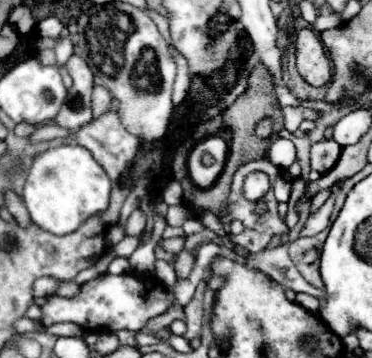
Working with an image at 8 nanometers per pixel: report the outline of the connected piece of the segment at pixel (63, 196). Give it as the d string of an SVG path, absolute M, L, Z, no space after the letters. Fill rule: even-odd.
M60 145L34 155L26 175L22 199L38 227L54 235L66 235L76 231L90 215L96 215L108 207L110 189L110 177L86 147Z

